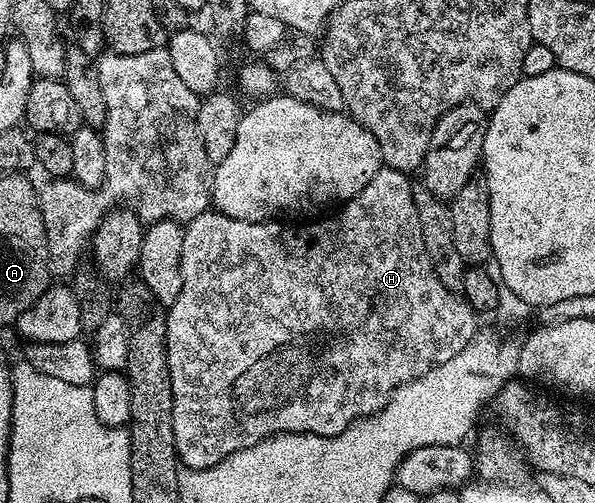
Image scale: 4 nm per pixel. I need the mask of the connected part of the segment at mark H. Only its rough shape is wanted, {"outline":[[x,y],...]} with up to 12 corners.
{"outline":[[406,173],[186,222],[175,449],[337,435],[453,359]]}

